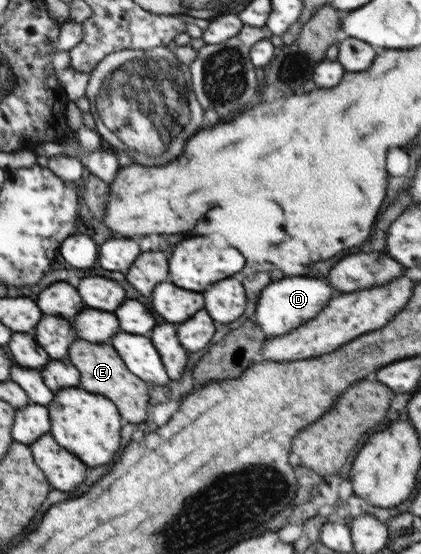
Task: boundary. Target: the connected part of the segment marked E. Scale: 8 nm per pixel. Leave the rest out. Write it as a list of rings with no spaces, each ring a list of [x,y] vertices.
[[[77,339],[69,347],[69,361],[81,371],[81,387],[85,391],[99,393],[99,395],[105,395],[107,399],[111,399],[117,405],[119,413],[127,421],[133,421],[133,423],[140,425],[139,421],[147,419],[151,385],[147,387],[145,381],[141,381],[137,375],[133,375],[125,367],[125,363],[121,361],[121,357],[117,355],[117,351],[111,345],[105,345],[105,343],[87,343],[83,339]]]

